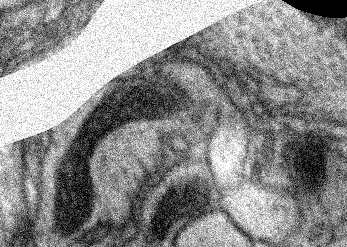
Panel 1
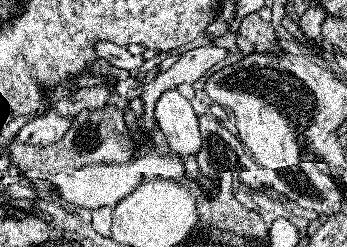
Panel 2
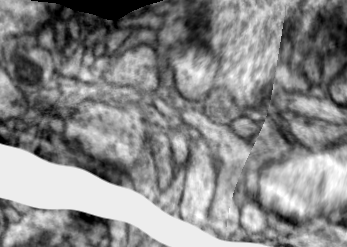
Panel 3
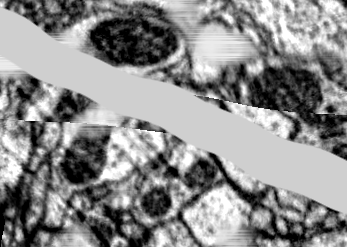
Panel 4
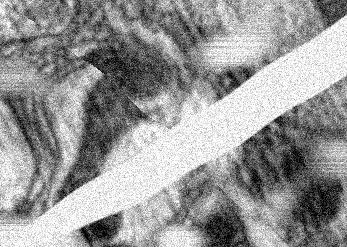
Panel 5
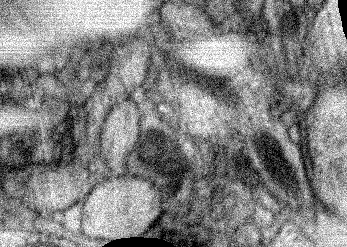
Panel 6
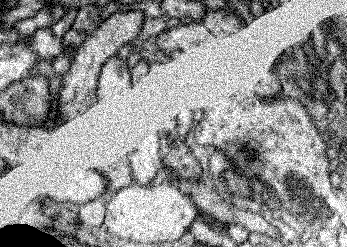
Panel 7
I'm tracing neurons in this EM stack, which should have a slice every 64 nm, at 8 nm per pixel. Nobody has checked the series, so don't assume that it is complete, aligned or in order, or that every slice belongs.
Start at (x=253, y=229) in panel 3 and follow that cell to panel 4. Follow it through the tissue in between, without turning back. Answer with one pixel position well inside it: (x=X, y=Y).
(x=262, y=218)

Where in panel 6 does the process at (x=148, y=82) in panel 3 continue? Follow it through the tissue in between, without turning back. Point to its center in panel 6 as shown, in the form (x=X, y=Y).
(x=190, y=27)

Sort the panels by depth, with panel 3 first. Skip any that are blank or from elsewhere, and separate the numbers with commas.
3, 7, 6, 2, 1, 5, 4

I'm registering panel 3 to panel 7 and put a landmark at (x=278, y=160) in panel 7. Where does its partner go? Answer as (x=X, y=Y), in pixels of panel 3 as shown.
(x=62, y=214)

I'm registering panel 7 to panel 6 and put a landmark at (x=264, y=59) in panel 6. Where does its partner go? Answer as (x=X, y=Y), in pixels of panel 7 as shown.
(x=331, y=123)

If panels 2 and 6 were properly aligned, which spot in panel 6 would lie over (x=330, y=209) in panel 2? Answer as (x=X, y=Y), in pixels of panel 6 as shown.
(x=294, y=195)

